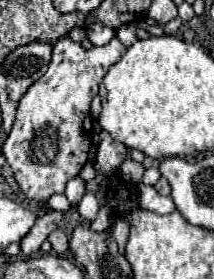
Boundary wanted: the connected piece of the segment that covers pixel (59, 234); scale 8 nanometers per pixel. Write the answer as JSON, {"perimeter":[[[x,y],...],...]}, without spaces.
{"perimeter":[[[55,229],[51,235],[49,235],[49,241],[53,245],[53,249],[61,255],[69,249],[69,239],[67,239],[67,233],[63,229]]]}

